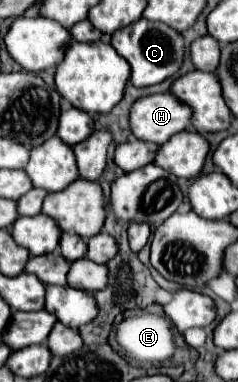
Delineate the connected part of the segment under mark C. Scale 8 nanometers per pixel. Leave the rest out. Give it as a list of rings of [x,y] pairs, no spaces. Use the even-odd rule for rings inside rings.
[[[139,19],[119,31],[113,33],[111,37],[111,45],[117,49],[117,53],[121,57],[125,57],[131,65],[131,83],[135,87],[147,87],[147,85],[155,85],[161,83],[169,77],[173,77],[181,65],[183,65],[183,57],[185,57],[185,41],[183,35],[179,31],[175,31],[173,27],[167,27],[165,23],[157,23],[157,21],[149,21],[149,19]]]

